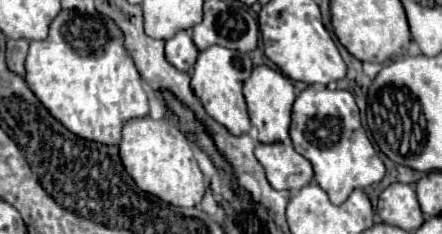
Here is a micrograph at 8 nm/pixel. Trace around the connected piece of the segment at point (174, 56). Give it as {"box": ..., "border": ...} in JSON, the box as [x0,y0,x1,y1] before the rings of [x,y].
{"box":[166,30,198,72],"border":[[[186,30],[166,40],[166,60],[180,72],[192,72],[196,58],[198,58],[198,48],[194,46]]]}

